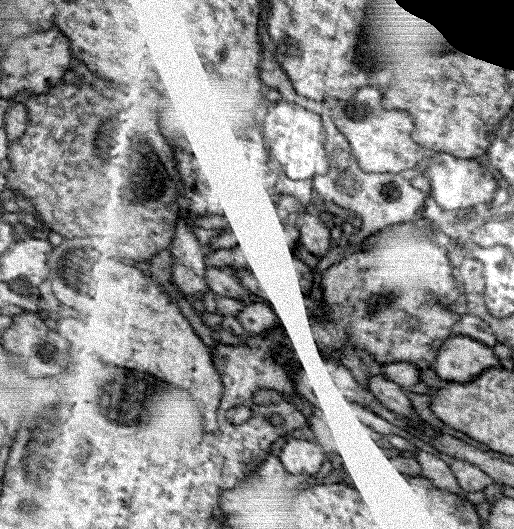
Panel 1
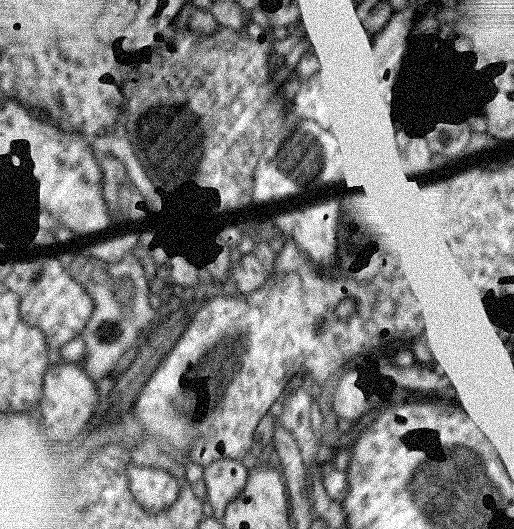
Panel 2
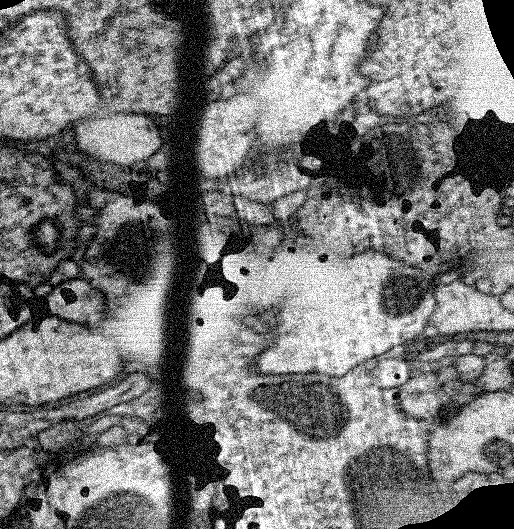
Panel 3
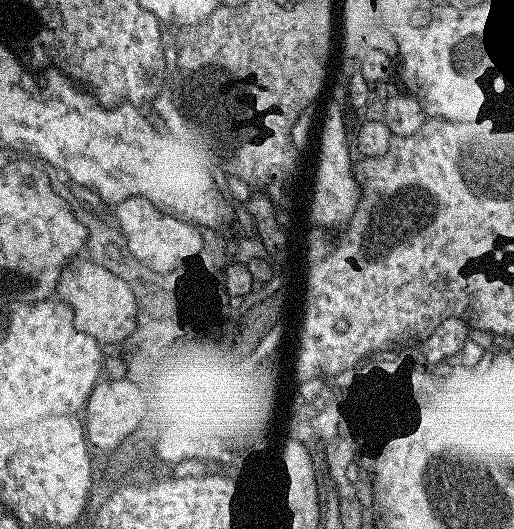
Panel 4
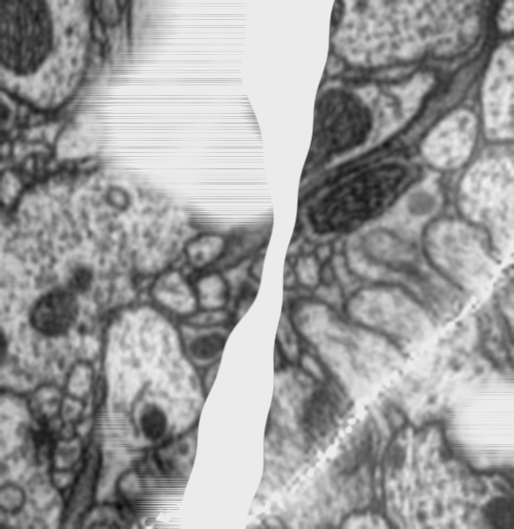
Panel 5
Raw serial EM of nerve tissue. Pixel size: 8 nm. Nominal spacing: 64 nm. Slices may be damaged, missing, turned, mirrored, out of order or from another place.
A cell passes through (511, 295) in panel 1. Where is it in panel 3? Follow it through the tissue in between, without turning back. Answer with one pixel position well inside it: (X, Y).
(46, 234)

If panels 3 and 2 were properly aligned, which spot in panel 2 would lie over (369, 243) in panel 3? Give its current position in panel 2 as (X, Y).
(239, 169)

